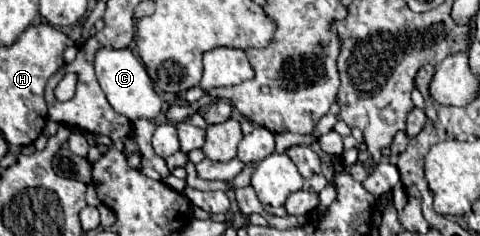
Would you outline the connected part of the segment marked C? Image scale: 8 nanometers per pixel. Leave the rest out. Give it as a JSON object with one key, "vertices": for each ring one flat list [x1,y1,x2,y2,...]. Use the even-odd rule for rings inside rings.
{"vertices":[[100,48,96,52,96,58,94,58,94,70,96,70,98,82,100,82,102,90,104,90,110,106,118,114,126,116,128,120,136,120,136,118,152,120,152,118,156,118,160,114,162,100,158,98,158,94,154,90,154,84,146,74,144,64,128,48,122,48,122,50]]}

